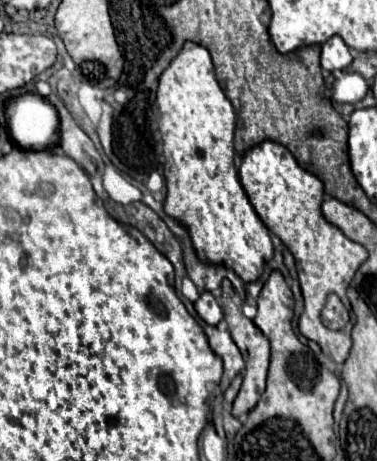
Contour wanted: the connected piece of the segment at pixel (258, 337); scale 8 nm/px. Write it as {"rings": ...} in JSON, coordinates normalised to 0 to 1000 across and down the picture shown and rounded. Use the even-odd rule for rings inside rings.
{"rings":[[[594,605],[594,614],[589,614],[589,675],[594,675],[594,688],[605,696],[605,718],[610,718],[621,744],[631,748],[631,757],[647,770],[647,783],[653,783],[647,826],[642,826],[631,861],[621,866],[621,887],[615,887],[615,900],[637,905],[637,900],[668,892],[679,883],[690,857],[700,852],[711,783],[716,783],[716,744],[711,744],[706,727],[679,709],[679,701],[668,692],[647,688],[647,679],[642,679],[642,649],[631,644],[631,636],[621,631],[621,623],[615,623],[615,614],[605,605]]]}

